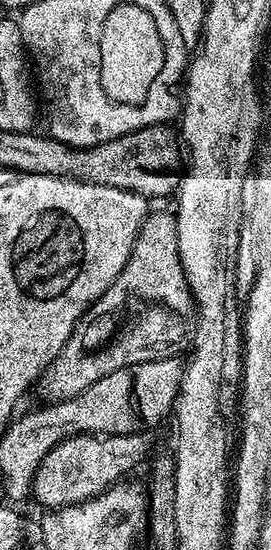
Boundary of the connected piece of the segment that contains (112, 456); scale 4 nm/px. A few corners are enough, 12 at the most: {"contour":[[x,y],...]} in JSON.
{"contour":[[149,432],[63,439],[31,496],[47,510],[102,494],[149,458]]}

